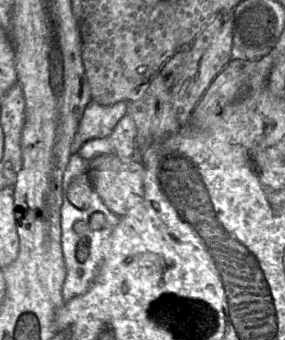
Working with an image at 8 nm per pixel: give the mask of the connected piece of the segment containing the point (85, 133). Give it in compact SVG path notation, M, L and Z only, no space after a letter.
M91 101L85 108L72 141L70 152L77 154L88 140L108 138L117 122L127 114L127 102L118 102L111 106L102 106Z

